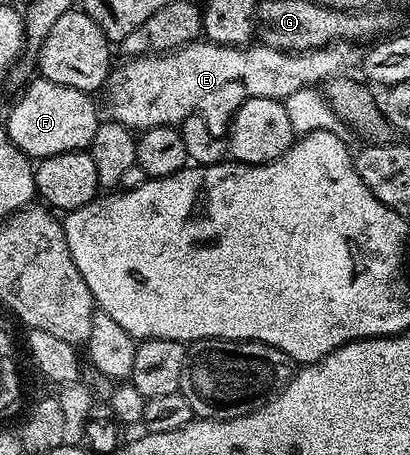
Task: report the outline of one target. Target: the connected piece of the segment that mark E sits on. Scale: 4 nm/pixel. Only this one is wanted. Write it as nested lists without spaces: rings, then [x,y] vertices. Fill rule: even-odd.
[[[200,38],[172,52],[160,52],[124,59],[124,64],[116,63],[112,67],[105,85],[107,92],[107,108],[110,119],[125,125],[132,130],[156,128],[166,124],[178,126],[185,118],[200,116],[209,127],[223,130],[235,117],[235,111],[249,98],[274,98],[283,100],[293,90],[322,85],[324,82],[340,75],[347,56],[342,47],[328,46],[314,48],[308,52],[282,52],[271,48],[268,44],[252,43],[250,46],[234,44],[213,44],[206,38]]]

